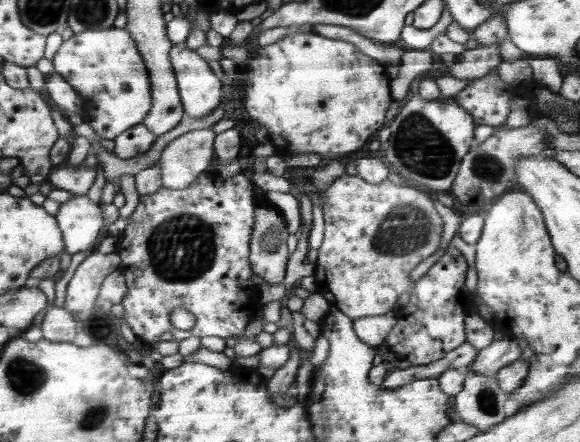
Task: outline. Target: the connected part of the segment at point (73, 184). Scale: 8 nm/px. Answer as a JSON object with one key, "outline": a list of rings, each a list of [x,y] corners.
{"outline":[[[66,163],[55,168],[47,180],[55,188],[67,190],[73,195],[84,196],[91,191],[91,187],[97,181],[97,175],[99,175],[97,168],[98,166],[87,168],[85,164],[74,167]]]}

